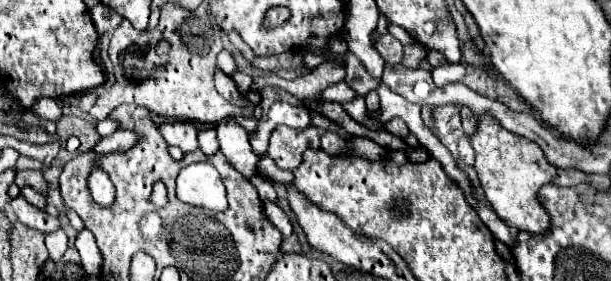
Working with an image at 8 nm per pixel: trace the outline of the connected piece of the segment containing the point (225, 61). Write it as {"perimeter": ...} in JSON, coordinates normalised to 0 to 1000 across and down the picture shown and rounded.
{"perimeter":[[[363,178],[357,192],[355,242],[358,242],[362,253],[375,270],[388,253],[386,221],[376,185]]]}

